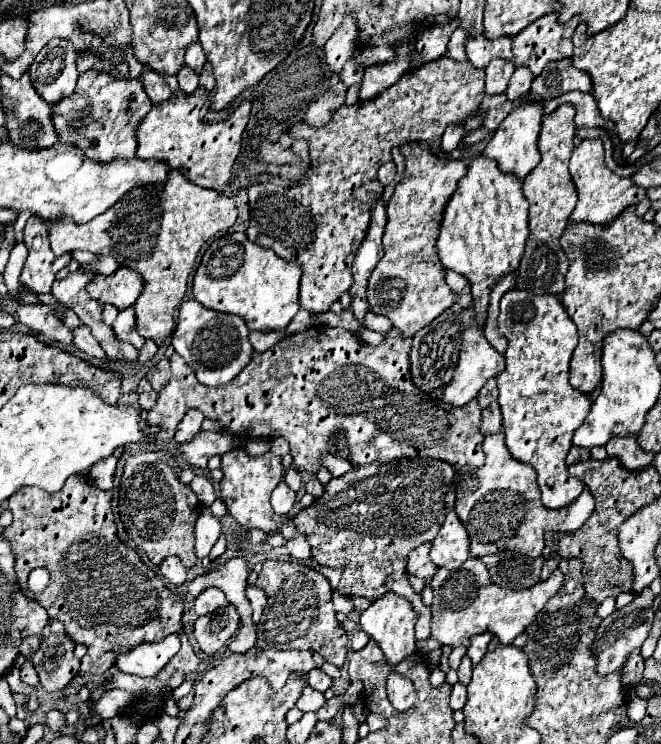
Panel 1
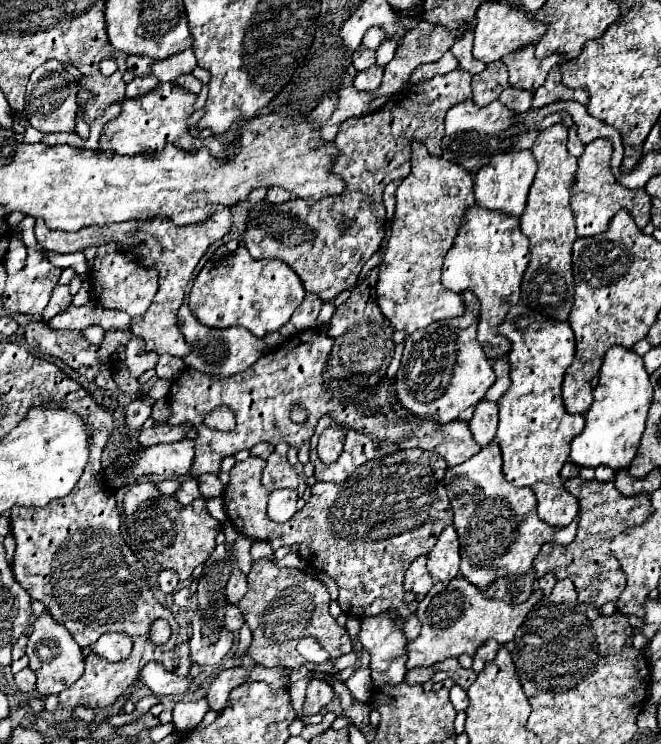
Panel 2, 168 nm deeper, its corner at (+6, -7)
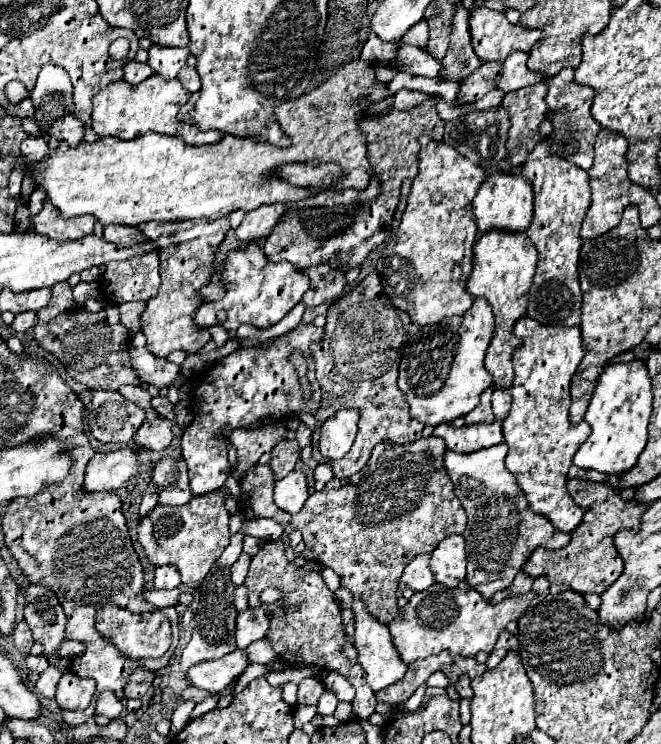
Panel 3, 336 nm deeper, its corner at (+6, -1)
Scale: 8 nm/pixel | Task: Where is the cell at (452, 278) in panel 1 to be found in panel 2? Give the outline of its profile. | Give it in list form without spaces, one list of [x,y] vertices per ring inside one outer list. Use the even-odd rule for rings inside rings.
[[[461,292],[465,314],[445,322],[445,326],[429,326],[405,338],[401,366],[397,370],[397,396],[401,404],[415,416],[445,424],[457,420],[459,414],[479,404],[495,382],[491,360],[477,342],[477,296]]]

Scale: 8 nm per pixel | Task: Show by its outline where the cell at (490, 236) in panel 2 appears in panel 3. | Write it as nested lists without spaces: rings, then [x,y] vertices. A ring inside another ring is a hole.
[[[487,232],[473,246],[473,272],[467,280],[467,292],[471,296],[483,296],[495,314],[497,326],[493,342],[485,356],[485,368],[493,376],[493,388],[511,388],[513,386],[513,366],[511,354],[521,346],[521,340],[513,334],[515,322],[525,316],[529,302],[529,288],[533,284],[537,268],[537,250],[523,232]]]

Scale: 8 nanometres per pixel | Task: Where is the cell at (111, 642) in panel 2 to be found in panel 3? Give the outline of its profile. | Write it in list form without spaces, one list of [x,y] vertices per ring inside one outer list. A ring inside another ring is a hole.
[[[65,639],[59,646],[58,653],[62,657],[75,658],[83,653],[84,644]]]

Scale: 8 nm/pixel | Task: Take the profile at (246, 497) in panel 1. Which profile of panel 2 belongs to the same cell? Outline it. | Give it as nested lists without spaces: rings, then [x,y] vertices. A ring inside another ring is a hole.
[[[399,450],[379,460],[367,462],[359,466],[345,482],[339,482],[339,484],[317,482],[311,488],[311,498],[307,500],[303,510],[297,512],[293,522],[289,520],[285,524],[275,524],[267,518],[265,508],[267,508],[269,492],[261,484],[263,468],[265,468],[265,460],[249,456],[247,460],[237,462],[229,472],[231,480],[225,486],[223,502],[225,502],[227,516],[233,522],[235,530],[247,538],[269,542],[273,550],[281,546],[291,546],[291,542],[301,544],[301,546],[305,544],[307,566],[311,566],[313,570],[325,572],[337,582],[339,586],[337,600],[345,614],[365,618],[365,616],[381,614],[385,610],[395,610],[397,614],[401,614],[405,622],[403,628],[405,628],[407,640],[415,640],[419,636],[421,622],[415,616],[415,612],[409,610],[407,602],[403,600],[405,596],[403,574],[409,568],[409,562],[413,562],[413,558],[431,552],[441,530],[453,522],[451,502],[443,486],[443,476],[447,470],[445,460],[437,454],[429,454],[427,450]]]

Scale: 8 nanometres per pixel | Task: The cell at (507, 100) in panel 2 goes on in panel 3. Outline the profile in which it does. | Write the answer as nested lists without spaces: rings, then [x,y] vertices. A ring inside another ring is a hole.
[[[539,82],[517,92],[509,92],[503,98],[503,106],[509,110],[511,116],[507,158],[513,168],[521,168],[533,148],[543,140],[543,136],[539,136],[539,126],[549,114],[545,94],[547,84]]]

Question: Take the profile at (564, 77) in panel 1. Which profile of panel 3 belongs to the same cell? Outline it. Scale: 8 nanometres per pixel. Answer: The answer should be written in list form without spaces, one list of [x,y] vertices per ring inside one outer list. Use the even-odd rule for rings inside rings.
[[[561,70],[557,76],[547,80],[549,92],[547,92],[547,104],[553,110],[553,132],[549,134],[549,140],[553,142],[553,154],[561,156],[567,162],[573,162],[575,166],[589,170],[593,166],[593,144],[601,130],[601,126],[591,116],[591,104],[593,104],[593,88],[575,84],[574,70]]]

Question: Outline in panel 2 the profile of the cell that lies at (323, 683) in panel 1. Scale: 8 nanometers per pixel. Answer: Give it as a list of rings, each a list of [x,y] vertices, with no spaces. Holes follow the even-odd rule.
[[[311,680],[307,686],[307,696],[305,696],[305,714],[319,714],[319,710],[327,706],[333,696],[335,692],[331,684],[323,680]]]

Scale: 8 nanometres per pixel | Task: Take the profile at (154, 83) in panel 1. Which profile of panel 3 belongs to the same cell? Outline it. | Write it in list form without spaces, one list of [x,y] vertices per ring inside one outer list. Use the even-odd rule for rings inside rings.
[[[137,60],[127,62],[127,64],[123,66],[123,70],[125,70],[125,80],[127,80],[129,84],[139,84],[139,82],[143,82],[145,78],[153,76],[153,68],[151,68],[149,64],[141,64],[141,62],[137,62]]]

